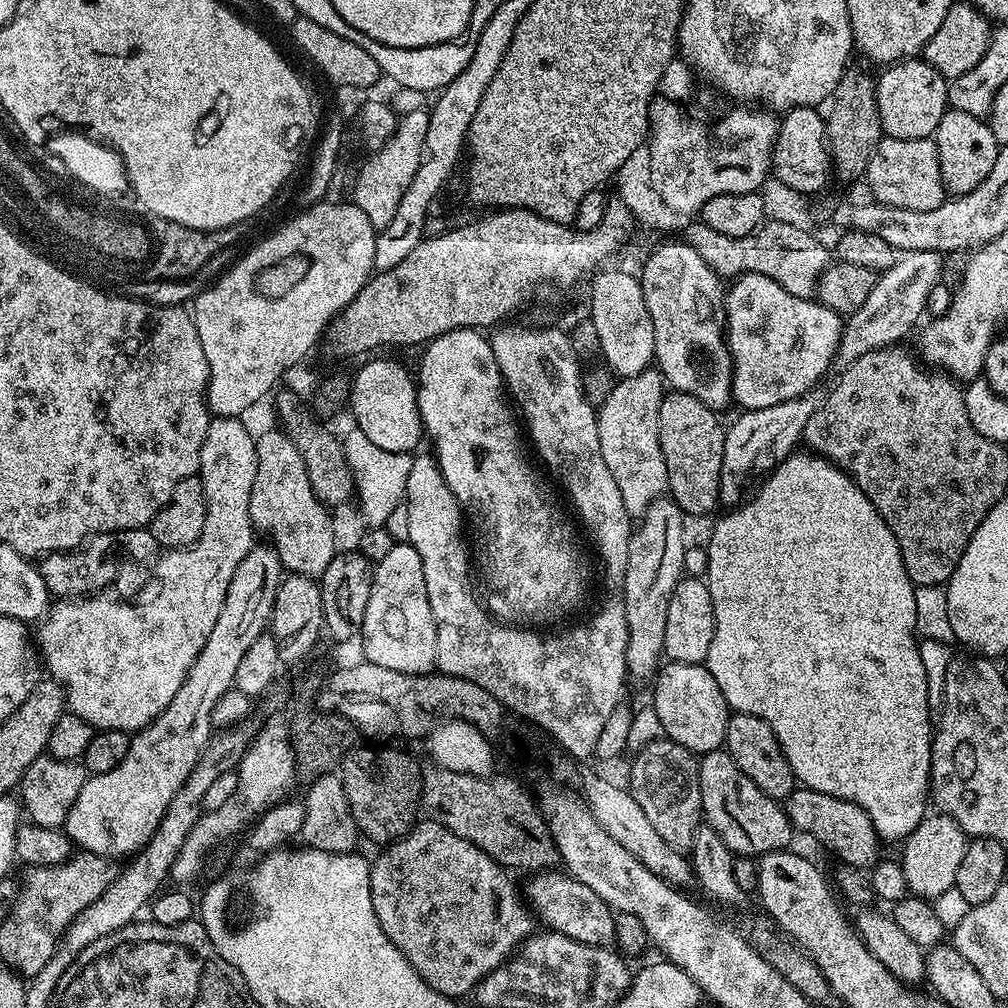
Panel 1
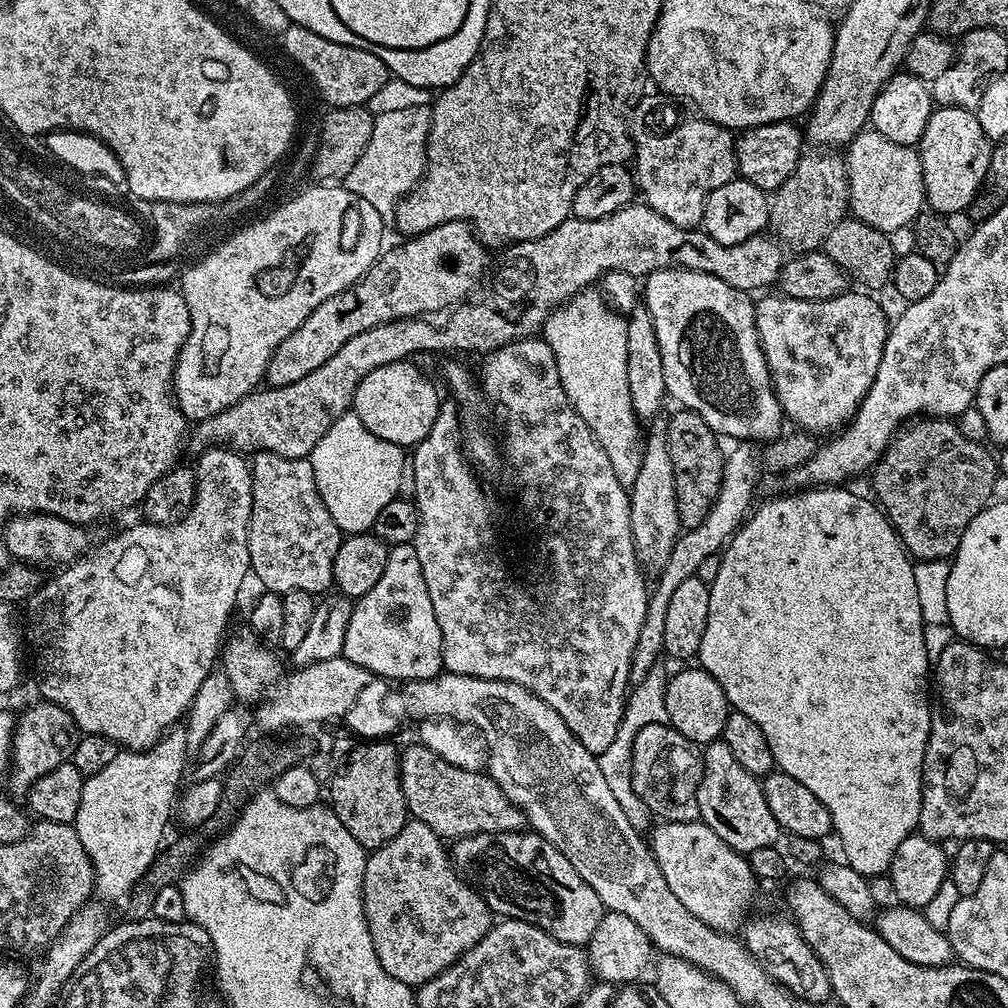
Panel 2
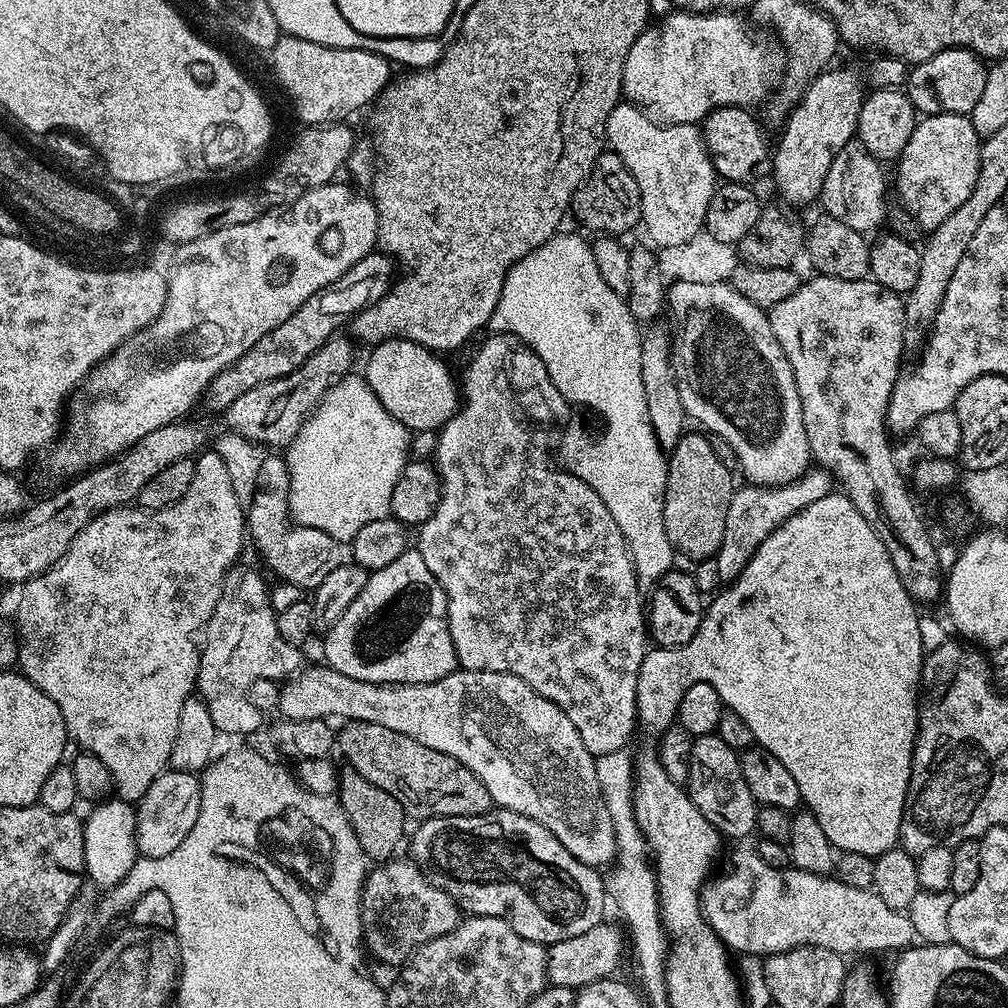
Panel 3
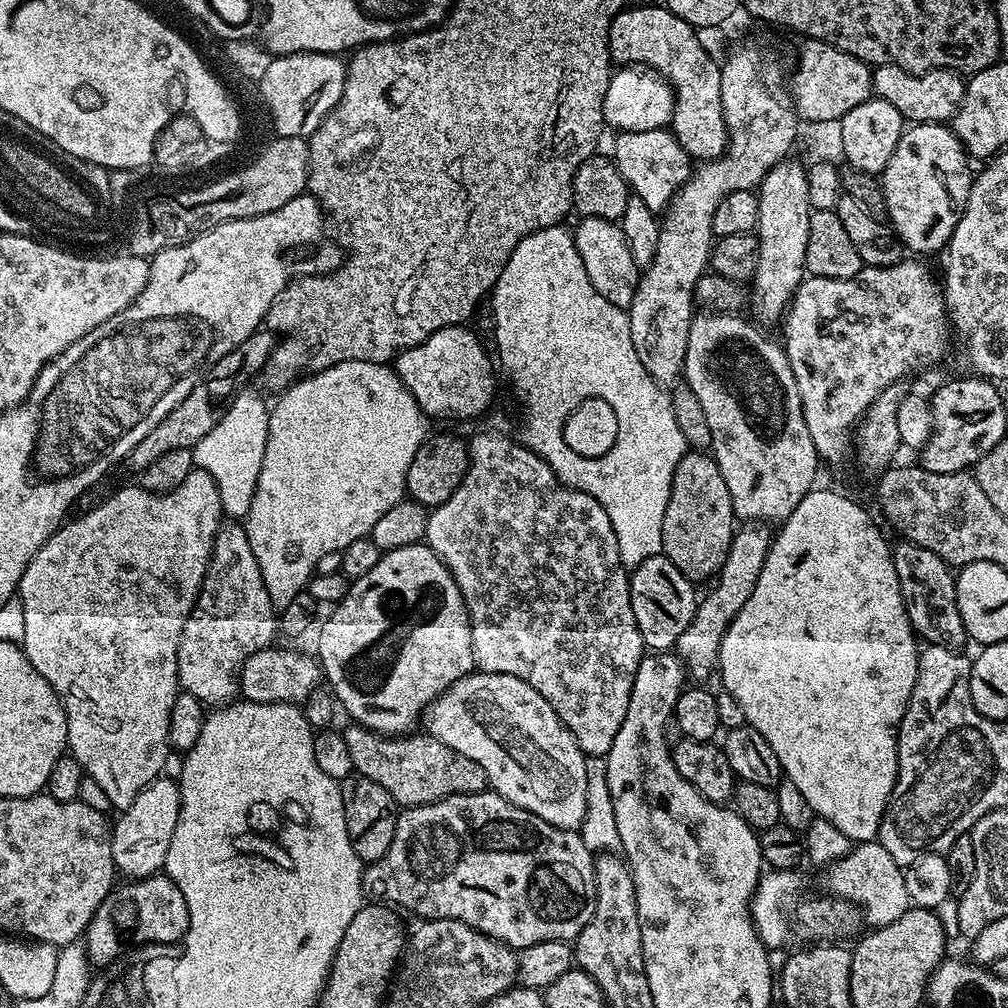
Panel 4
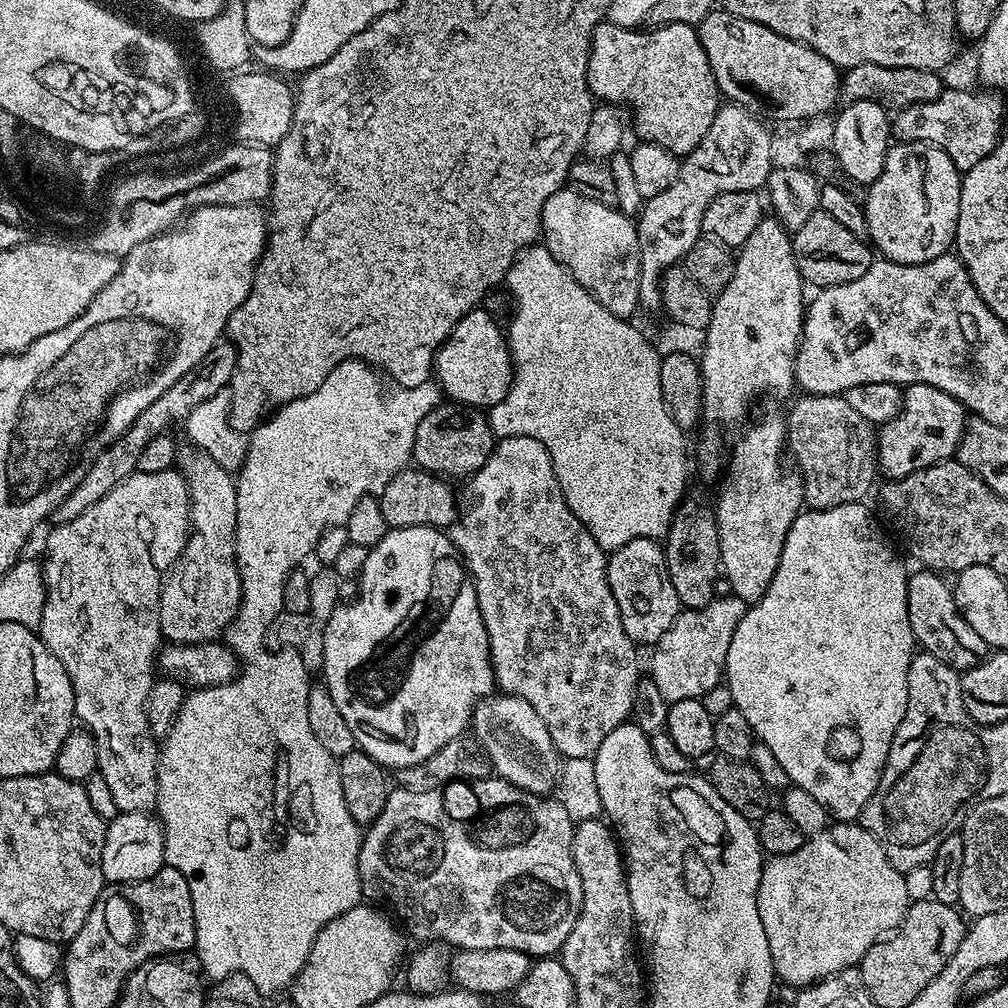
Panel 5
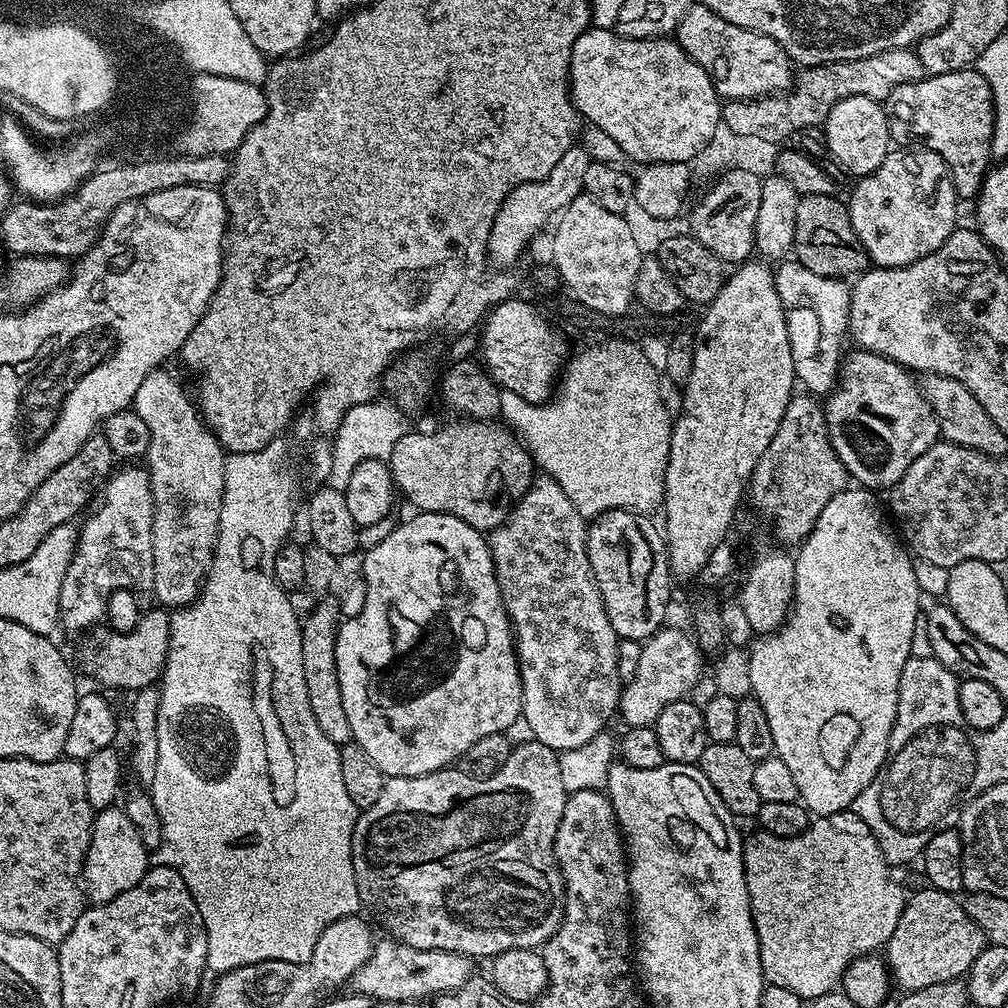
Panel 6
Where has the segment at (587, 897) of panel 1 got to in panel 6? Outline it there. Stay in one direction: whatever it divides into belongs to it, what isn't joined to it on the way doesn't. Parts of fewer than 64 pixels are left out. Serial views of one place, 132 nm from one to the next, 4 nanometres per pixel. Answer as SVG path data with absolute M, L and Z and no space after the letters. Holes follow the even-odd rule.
M525 740L525 744L517 743L510 758L506 758L506 762L502 762L502 766L489 776L472 776L459 767L449 766L421 776L387 777L382 786L382 794L378 794L378 802L357 815L352 831L352 865L360 902L384 923L384 928L388 931L385 933L391 939L400 940L406 946L414 946L418 950L446 950L473 958L491 958L515 948L539 949L556 933L560 920L564 917L564 880L560 877L560 868L556 864L554 838L558 834L562 810L566 806L569 793L562 786L558 753L537 740Z

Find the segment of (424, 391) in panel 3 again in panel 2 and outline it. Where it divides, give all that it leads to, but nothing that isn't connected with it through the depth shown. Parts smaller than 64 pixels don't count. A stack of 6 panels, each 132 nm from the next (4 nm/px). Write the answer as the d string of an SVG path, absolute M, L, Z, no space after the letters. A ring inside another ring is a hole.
M411 359L395 360L392 364L378 366L378 370L370 370L370 374L366 374L362 382L358 382L351 406L351 411L356 413L356 417L360 419L362 426L366 426L366 430L370 430L370 434L386 442L394 442L405 450L420 444L422 438L430 434L430 426L434 426L434 418L438 418L442 403L442 397L436 393L435 386L412 363Z

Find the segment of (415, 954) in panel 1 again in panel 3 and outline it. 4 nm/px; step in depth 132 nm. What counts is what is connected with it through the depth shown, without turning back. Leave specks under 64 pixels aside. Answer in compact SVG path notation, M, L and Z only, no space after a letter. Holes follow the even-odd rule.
M389 858L377 863L376 868L364 877L364 889L360 895L360 921L364 927L362 933L363 943L367 951L372 952L384 964L396 964L402 966L415 952L426 942L438 938L442 934L450 934L454 926L458 926L462 919L462 909L454 898L446 890L434 886L424 876L424 872L410 858L396 860Z

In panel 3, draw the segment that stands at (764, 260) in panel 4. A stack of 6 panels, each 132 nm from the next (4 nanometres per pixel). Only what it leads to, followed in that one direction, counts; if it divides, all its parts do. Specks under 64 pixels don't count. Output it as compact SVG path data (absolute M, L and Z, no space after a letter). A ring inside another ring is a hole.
M829 66L809 80L803 89L804 97L784 124L780 141L775 141L770 165L771 175L776 175L776 188L789 200L787 203L808 204L820 195L830 162L842 146L854 139L858 114L864 105L866 84L852 68Z

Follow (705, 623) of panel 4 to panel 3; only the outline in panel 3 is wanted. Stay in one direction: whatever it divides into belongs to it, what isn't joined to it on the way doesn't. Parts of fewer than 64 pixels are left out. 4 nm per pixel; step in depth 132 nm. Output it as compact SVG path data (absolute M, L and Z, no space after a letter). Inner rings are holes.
M809 467L808 471L794 482L786 482L782 486L767 488L761 484L745 483L744 488L737 487L730 498L730 510L726 510L726 531L722 533L722 546L716 551L714 563L721 581L731 582L746 570L746 562L754 558L758 546L778 530L794 514L798 514L810 502L818 502L821 498L833 495L834 477L827 468Z

